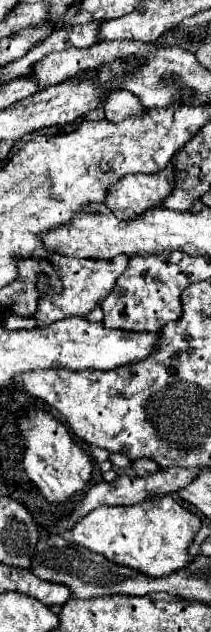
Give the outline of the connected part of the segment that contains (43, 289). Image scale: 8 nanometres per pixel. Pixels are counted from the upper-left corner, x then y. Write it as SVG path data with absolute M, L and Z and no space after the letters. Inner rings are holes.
M50 253L48 261L56 269L62 281L62 291L56 291L54 287L50 287L50 279L46 273L38 275L36 287L40 293L40 299L38 299L38 309L34 313L38 327L52 325L54 321L60 321L66 317L86 317L92 309L100 307L100 301L112 291L112 285L128 267L128 263L112 263L106 259L72 259L62 253Z

